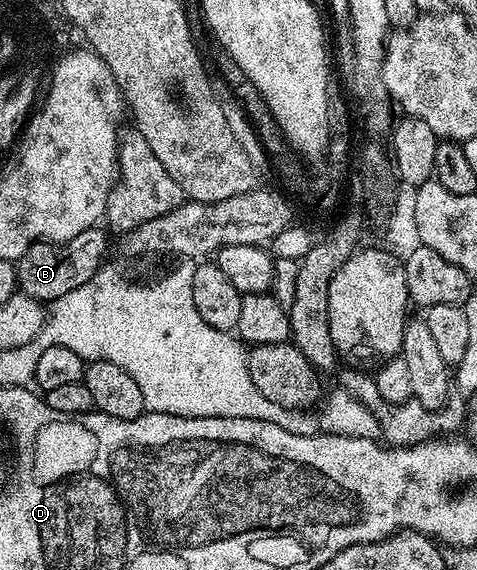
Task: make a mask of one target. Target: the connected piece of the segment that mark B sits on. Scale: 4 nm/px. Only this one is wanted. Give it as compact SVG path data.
M97 226L82 230L78 238L70 238L64 244L41 242L30 245L16 264L19 291L35 300L51 302L62 298L62 294L70 294L70 290L78 290L82 282L90 282L90 278L94 278L94 274L98 274L98 270L104 267L104 255L108 250L110 252L107 235L109 233L103 227Z

